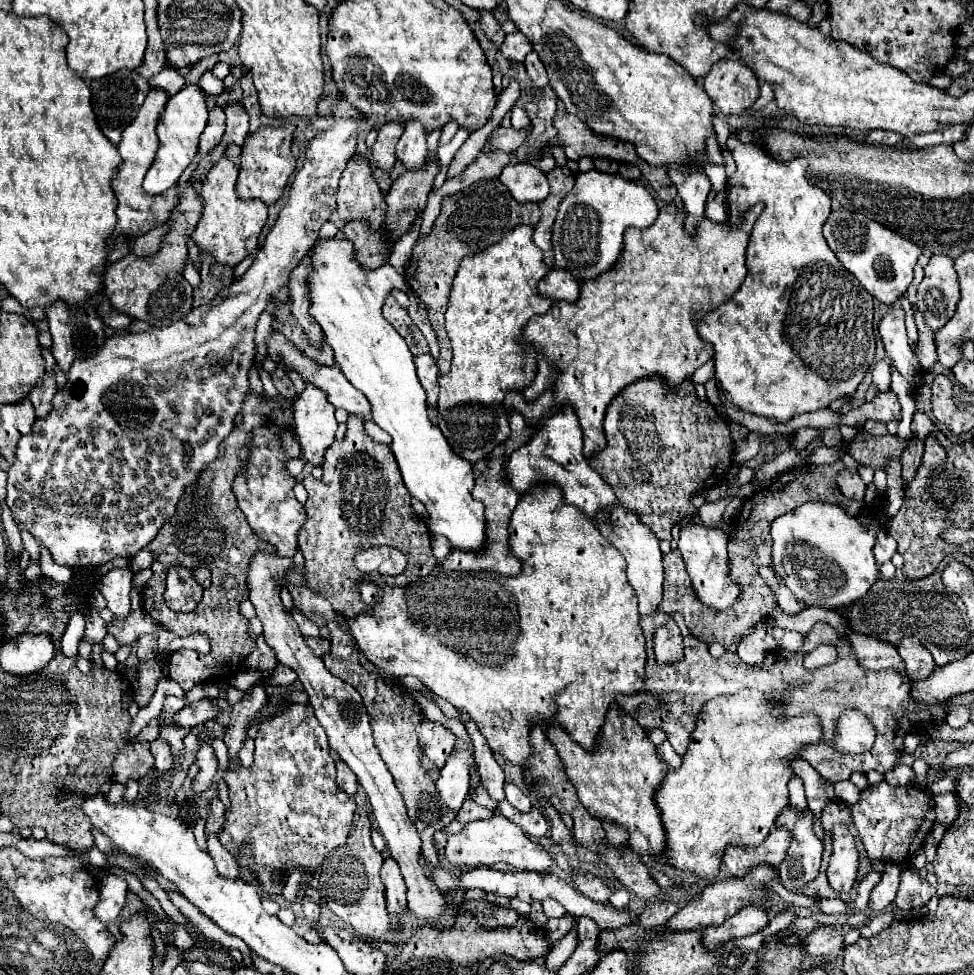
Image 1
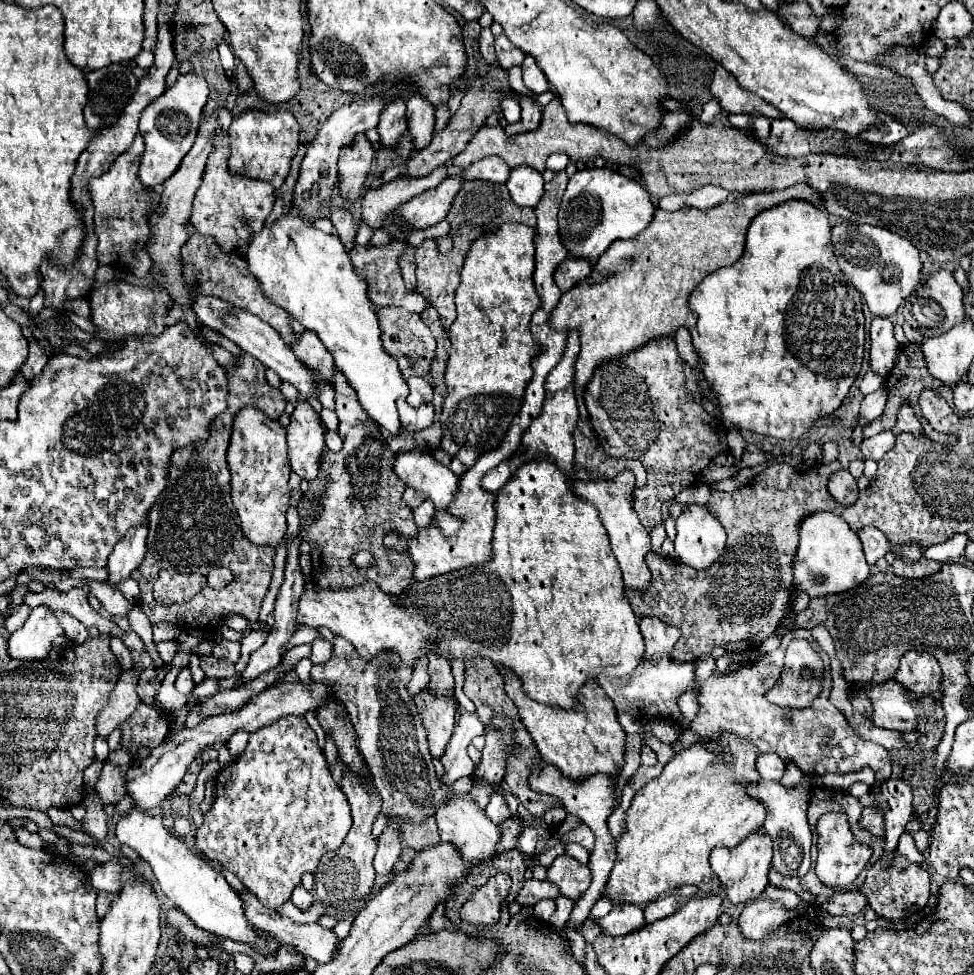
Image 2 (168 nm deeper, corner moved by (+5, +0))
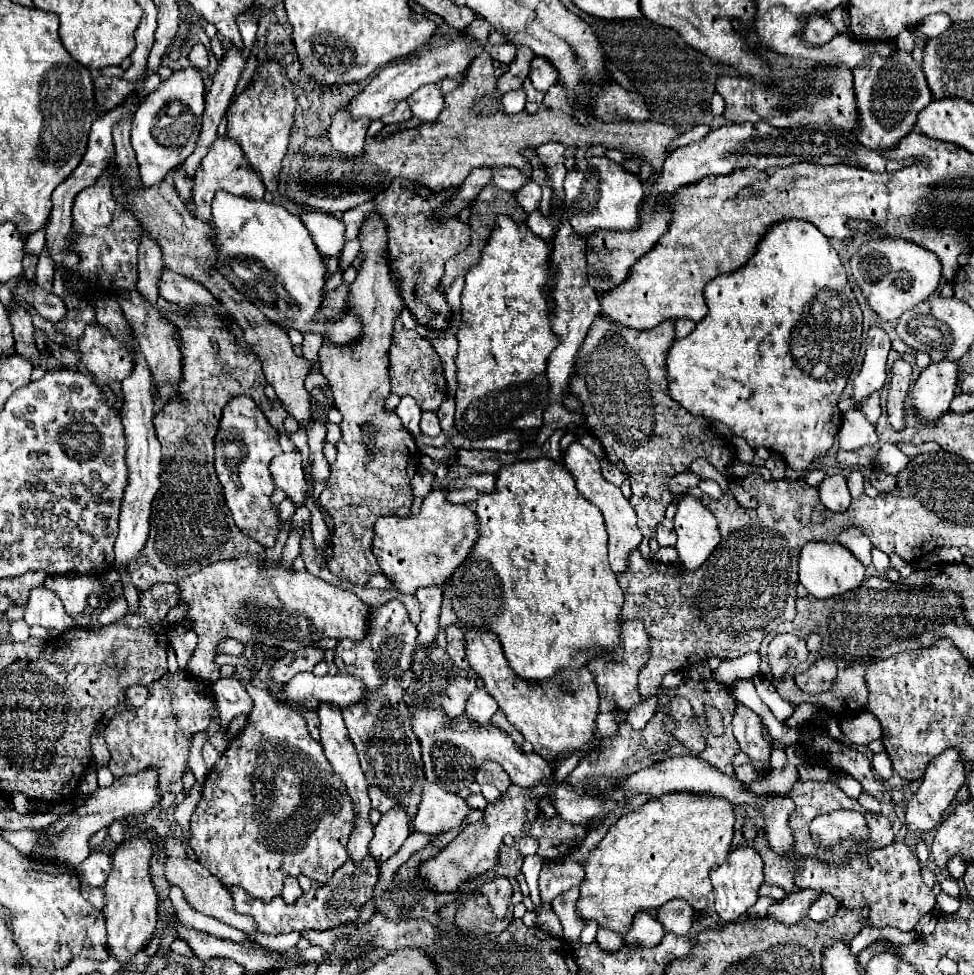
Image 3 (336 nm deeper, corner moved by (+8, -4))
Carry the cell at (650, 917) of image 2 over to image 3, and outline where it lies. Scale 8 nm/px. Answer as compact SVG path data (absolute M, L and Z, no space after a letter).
M676 900L676 902L666 902L660 910L658 910L658 920L660 924L676 934L676 936L684 936L694 920L694 910L692 906L688 906L688 902L684 900Z

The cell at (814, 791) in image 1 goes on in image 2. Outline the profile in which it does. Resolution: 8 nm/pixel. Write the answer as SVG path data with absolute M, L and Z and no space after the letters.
M771 752L759 754L757 768L759 768L759 774L763 780L781 780L785 770L787 770L785 762L781 762L781 758L777 754L771 754Z

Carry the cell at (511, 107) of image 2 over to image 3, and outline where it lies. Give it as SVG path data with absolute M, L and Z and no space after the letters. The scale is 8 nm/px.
M524 88L510 90L510 92L506 92L504 98L502 98L502 106L504 106L504 112L506 112L506 114L522 112L522 110L524 110L524 104L526 104L526 92L524 92Z

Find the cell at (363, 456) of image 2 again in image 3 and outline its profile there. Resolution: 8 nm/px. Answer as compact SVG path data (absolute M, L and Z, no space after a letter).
M378 210L364 218L358 240L364 260L356 280L350 284L346 310L360 318L362 334L350 346L336 346L334 342L324 340L318 352L320 370L332 386L334 408L344 416L340 424L342 440L336 446L338 458L332 464L330 478L318 500L334 520L332 558L328 560L330 572L352 584L366 586L372 574L380 570L370 548L374 522L380 516L404 518L410 514L414 500L410 480L420 464L420 452L414 438L402 428L396 412L384 410L384 400L390 394L388 346L392 342L392 326L400 316L404 302L390 278L386 258L388 226Z

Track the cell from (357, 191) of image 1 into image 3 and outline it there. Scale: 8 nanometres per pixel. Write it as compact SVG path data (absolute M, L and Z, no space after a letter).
M342 106L338 112L334 112L332 124L328 128L328 136L332 146L344 154L344 156L360 156L364 152L364 140L366 130L370 126L370 118L352 118L348 114L348 106Z

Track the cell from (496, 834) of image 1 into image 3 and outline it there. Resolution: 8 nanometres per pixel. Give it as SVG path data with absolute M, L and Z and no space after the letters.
M422 784L422 800L414 818L414 830L424 834L448 832L462 824L470 808L458 794L450 794L436 784Z

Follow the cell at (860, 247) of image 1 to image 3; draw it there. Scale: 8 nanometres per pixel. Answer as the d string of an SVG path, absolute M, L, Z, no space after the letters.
M874 238L866 240L858 254L850 258L850 270L870 308L884 320L896 320L906 310L912 310L916 304L924 302L930 294L936 292L942 264L934 252L916 246L914 242L900 238Z

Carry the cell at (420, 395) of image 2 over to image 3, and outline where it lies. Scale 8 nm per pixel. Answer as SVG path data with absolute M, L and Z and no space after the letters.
M402 396L402 400L400 400L400 404L396 406L396 414L400 416L400 420L402 420L402 426L412 434L412 436L420 436L422 432L420 432L420 414L422 414L422 410L420 410L420 406L416 404L416 402L412 402L414 398L410 398L410 396Z

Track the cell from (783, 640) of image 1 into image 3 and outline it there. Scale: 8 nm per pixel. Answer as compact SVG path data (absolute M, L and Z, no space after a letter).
M757 652L742 657L724 660L713 673L713 678L724 684L731 684L736 679L750 679L759 672L760 657Z

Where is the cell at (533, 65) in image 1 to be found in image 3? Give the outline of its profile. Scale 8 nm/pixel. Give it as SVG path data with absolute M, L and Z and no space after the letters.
M534 58L530 68L530 78L536 90L546 92L558 80L558 72L552 66L552 62L548 62L546 58Z

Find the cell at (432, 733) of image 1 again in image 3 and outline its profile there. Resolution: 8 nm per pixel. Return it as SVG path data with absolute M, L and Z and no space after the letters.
M438 642L430 646L418 646L414 650L412 666L410 666L414 680L408 688L408 698L414 706L432 706L432 708L444 708L450 718L456 718L464 712L466 700L472 694L472 690L478 688L478 674L470 668L458 668L446 654Z

